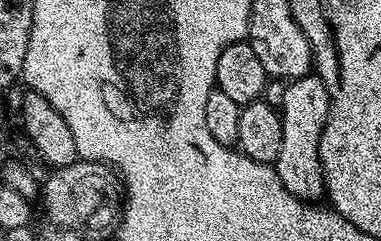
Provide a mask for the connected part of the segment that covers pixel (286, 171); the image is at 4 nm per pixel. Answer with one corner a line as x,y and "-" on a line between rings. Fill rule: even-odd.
309,73
287,84
278,102
282,121
282,147
274,164
282,185
295,199
320,201
325,198
324,174
320,164
320,138
328,116
328,94
319,75

